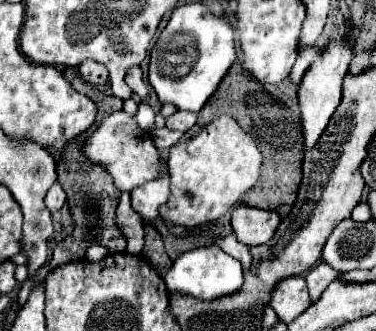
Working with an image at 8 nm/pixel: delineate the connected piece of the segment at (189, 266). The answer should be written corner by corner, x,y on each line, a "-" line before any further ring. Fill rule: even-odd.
208,246
178,256
178,260
164,276
164,282
170,292
184,292
200,300
212,300
236,294
236,290
240,290
240,286
244,284
244,276
242,276
242,266
236,258
232,258
230,254
226,254
216,246

